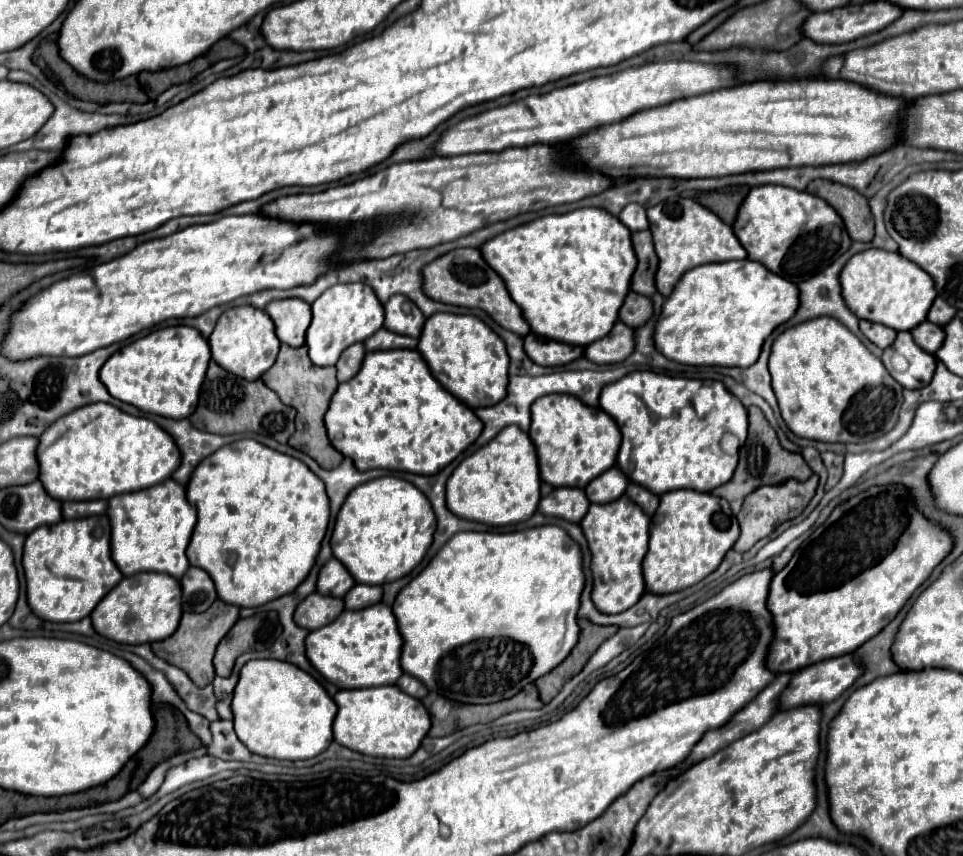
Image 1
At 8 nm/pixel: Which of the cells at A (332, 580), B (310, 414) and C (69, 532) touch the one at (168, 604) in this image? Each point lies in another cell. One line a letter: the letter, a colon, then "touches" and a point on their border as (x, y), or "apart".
A: apart
B: apart
C: touches (104, 596)

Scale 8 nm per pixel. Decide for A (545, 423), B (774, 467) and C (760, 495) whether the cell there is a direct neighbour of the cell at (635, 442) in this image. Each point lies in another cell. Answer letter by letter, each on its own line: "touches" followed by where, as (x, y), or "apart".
A: touches (617, 426)
B: touches (730, 478)
C: apart

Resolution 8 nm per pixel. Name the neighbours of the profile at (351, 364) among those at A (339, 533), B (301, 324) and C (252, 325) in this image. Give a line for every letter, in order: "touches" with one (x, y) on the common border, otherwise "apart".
A: apart
B: apart
C: apart

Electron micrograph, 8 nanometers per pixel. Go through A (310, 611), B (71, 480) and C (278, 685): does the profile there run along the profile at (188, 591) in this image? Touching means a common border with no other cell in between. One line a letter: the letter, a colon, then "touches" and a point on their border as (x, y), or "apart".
A: apart
B: apart
C: apart

